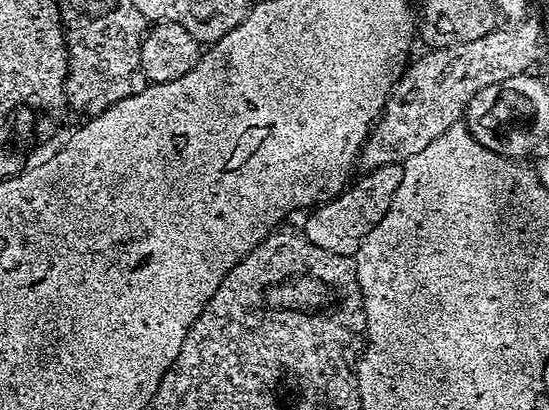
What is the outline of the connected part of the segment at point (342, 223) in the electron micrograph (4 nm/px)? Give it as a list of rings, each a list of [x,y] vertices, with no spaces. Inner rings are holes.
[[[385,165],[361,175],[363,177],[358,182],[355,180],[338,196],[322,202],[305,214],[306,222],[300,225],[300,229],[305,233],[308,243],[316,243],[316,247],[332,251],[332,255],[353,257],[358,252],[360,243],[364,243],[368,231],[372,231],[372,227],[384,219],[388,207],[392,207],[392,195],[396,195],[396,187],[400,187],[401,165]]]

